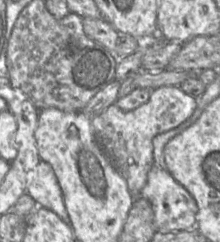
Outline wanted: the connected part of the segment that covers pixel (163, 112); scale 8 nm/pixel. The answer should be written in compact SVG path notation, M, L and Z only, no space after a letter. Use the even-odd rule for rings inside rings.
M162 86L152 90L149 100L134 110L124 111L113 104L91 119L97 143L126 180L128 190L134 198L140 195L148 172L154 165L153 138L178 127L192 116L196 108L196 99L179 86Z

